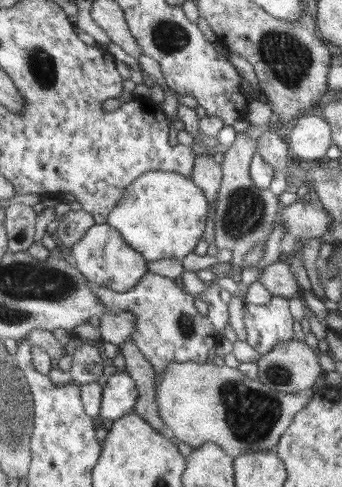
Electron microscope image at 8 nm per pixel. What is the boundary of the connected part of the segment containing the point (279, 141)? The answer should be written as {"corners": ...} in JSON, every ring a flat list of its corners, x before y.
{"corners":[[274,130,264,131,257,140,257,153,274,167,274,176,268,192,276,196,282,194,290,185,287,166,291,163,288,143]]}

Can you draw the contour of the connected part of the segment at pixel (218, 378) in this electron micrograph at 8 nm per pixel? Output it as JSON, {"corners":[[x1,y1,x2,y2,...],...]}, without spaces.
{"corners":[[169,362,161,374,155,374,155,385,160,416,179,441,185,442,193,449,200,448,205,442,212,442,233,459,249,452,274,449,296,413,300,412,318,391,306,389,294,393,280,392,257,378,247,378,238,368,199,362]]}

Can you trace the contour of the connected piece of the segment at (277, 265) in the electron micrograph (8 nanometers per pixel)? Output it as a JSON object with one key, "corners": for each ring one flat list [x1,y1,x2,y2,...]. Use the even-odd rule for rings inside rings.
{"corners":[[276,261,264,267,257,280,266,287,271,296,290,299,298,298,301,293,301,288,290,269,289,262]]}

